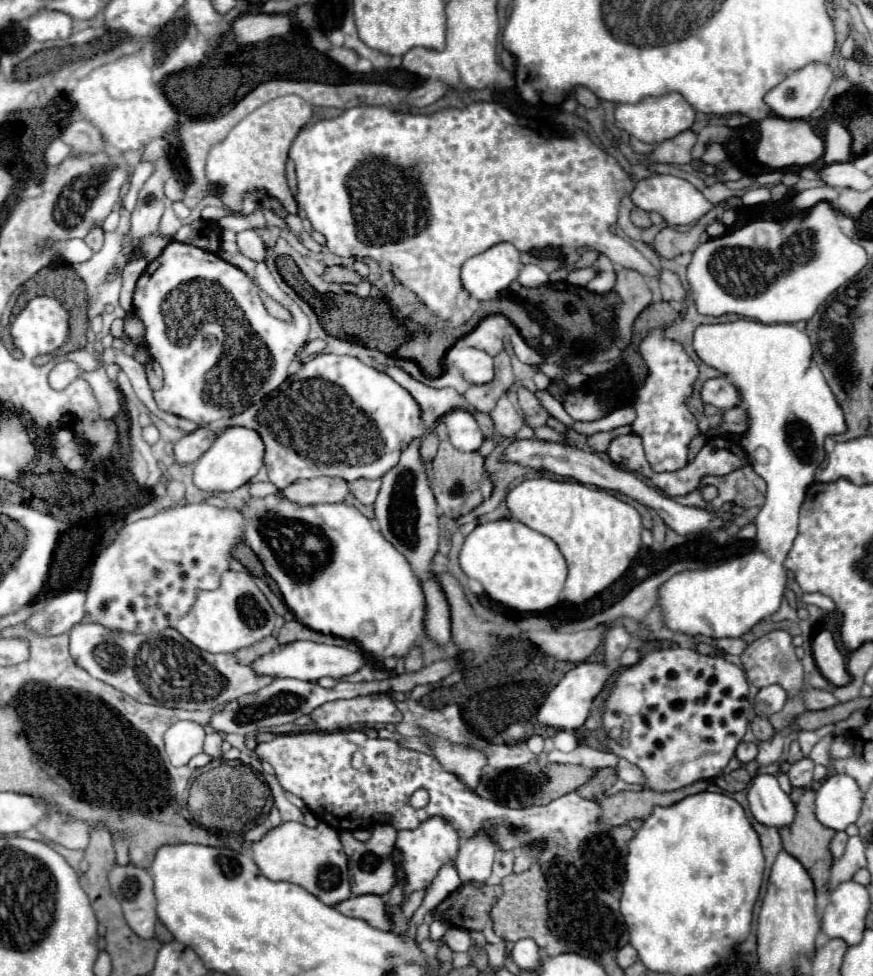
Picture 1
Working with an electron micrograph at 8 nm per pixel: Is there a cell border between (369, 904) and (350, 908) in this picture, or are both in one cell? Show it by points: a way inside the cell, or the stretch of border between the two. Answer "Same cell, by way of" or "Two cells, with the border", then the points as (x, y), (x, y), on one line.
Same cell, by way of (358, 904)

